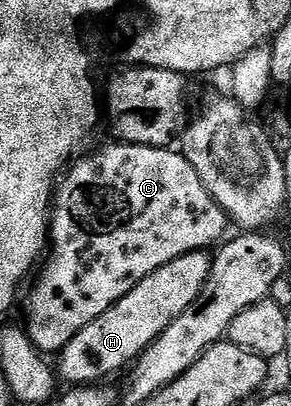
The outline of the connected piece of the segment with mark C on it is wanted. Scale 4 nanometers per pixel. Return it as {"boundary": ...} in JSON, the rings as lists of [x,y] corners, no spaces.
{"boundary":[[[113,143],[91,156],[79,155],[65,169],[54,190],[50,205],[48,251],[41,265],[42,273],[40,268],[33,277],[34,285],[33,280],[29,285],[30,297],[26,300],[24,321],[30,341],[43,354],[61,353],[80,334],[80,330],[84,330],[84,326],[100,318],[100,314],[120,302],[128,290],[160,266],[184,254],[213,249],[227,235],[226,211],[215,202],[212,194],[208,194],[208,190],[204,190],[200,174],[192,170],[192,162],[188,162],[181,151],[143,144]]]}

